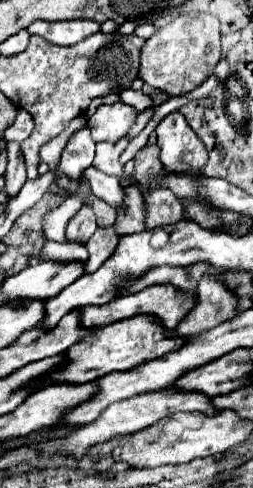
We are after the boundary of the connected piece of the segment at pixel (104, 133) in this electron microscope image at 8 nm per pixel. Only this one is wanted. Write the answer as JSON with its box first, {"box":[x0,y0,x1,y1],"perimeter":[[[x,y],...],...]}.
{"box":[87,102,137,142],"perimeter":[[[117,102],[111,106],[109,104],[99,106],[99,110],[89,118],[87,126],[95,142],[115,142],[125,138],[135,118],[137,118],[135,108],[123,102]]]}

